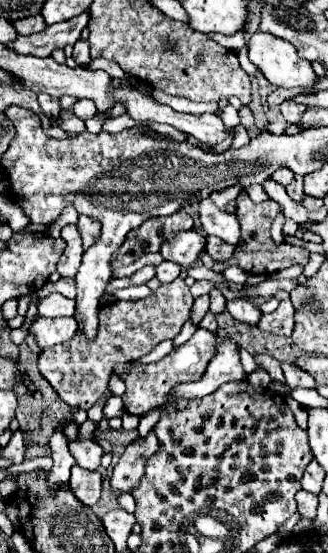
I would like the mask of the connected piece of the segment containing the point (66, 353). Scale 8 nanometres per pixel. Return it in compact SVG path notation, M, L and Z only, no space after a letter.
M178 277L172 283L160 285L146 299L112 301L104 307L100 305L96 339L86 339L84 333L78 331L70 341L44 349L38 357L38 371L66 405L88 411L108 387L108 381L104 381L104 371L112 373L118 363L134 361L150 353L160 341L174 339L188 321L192 303L194 297L190 287Z

